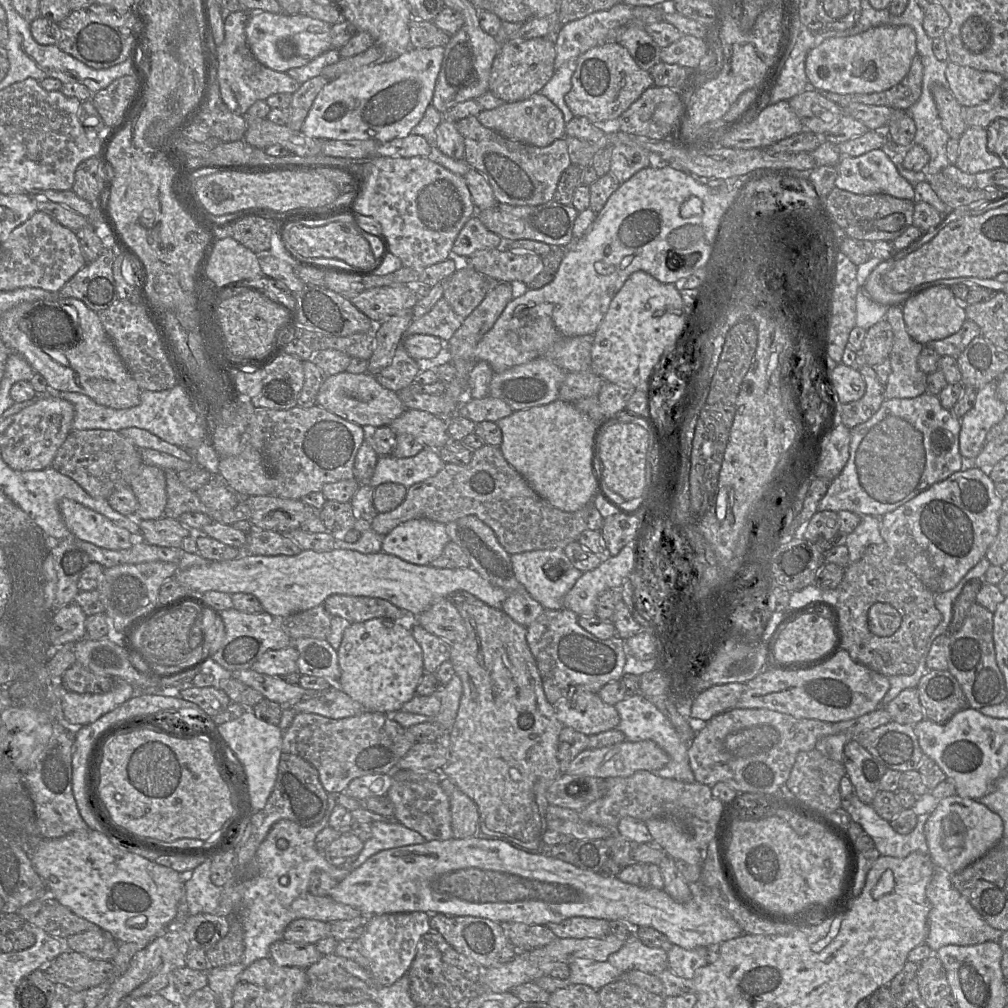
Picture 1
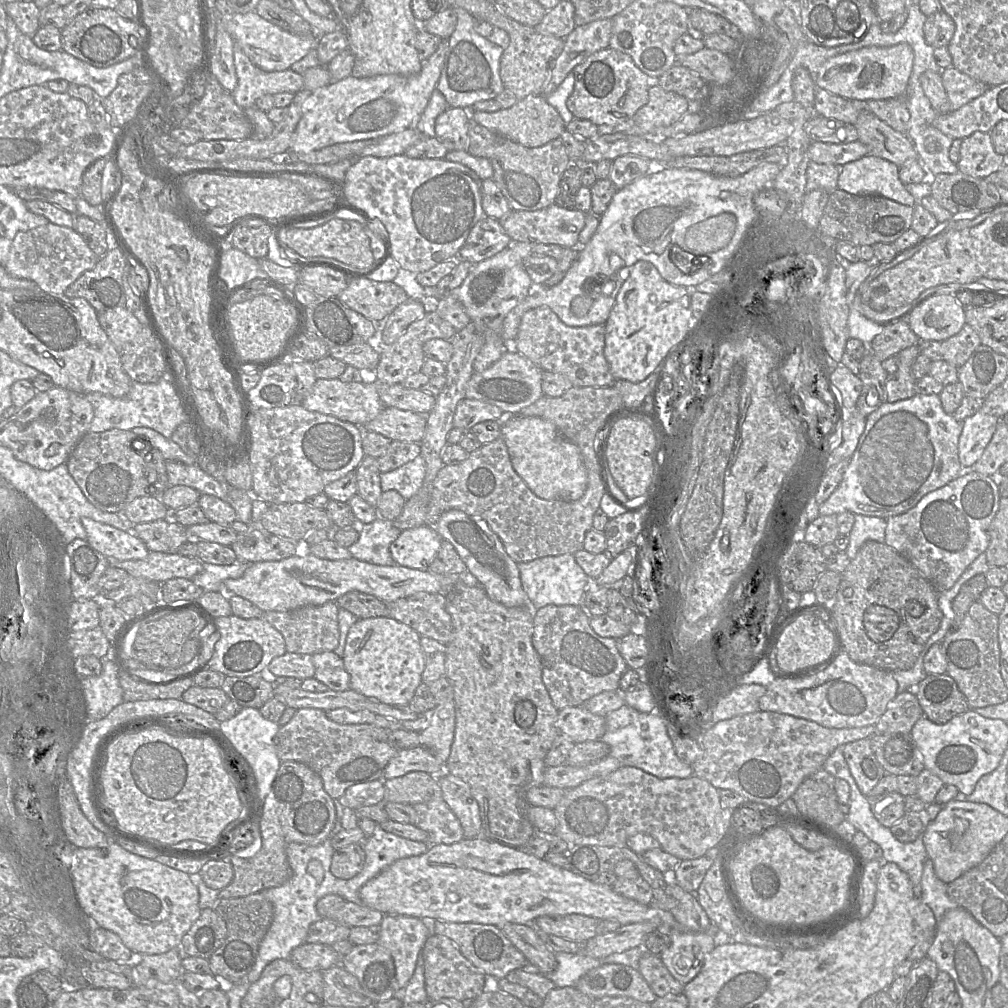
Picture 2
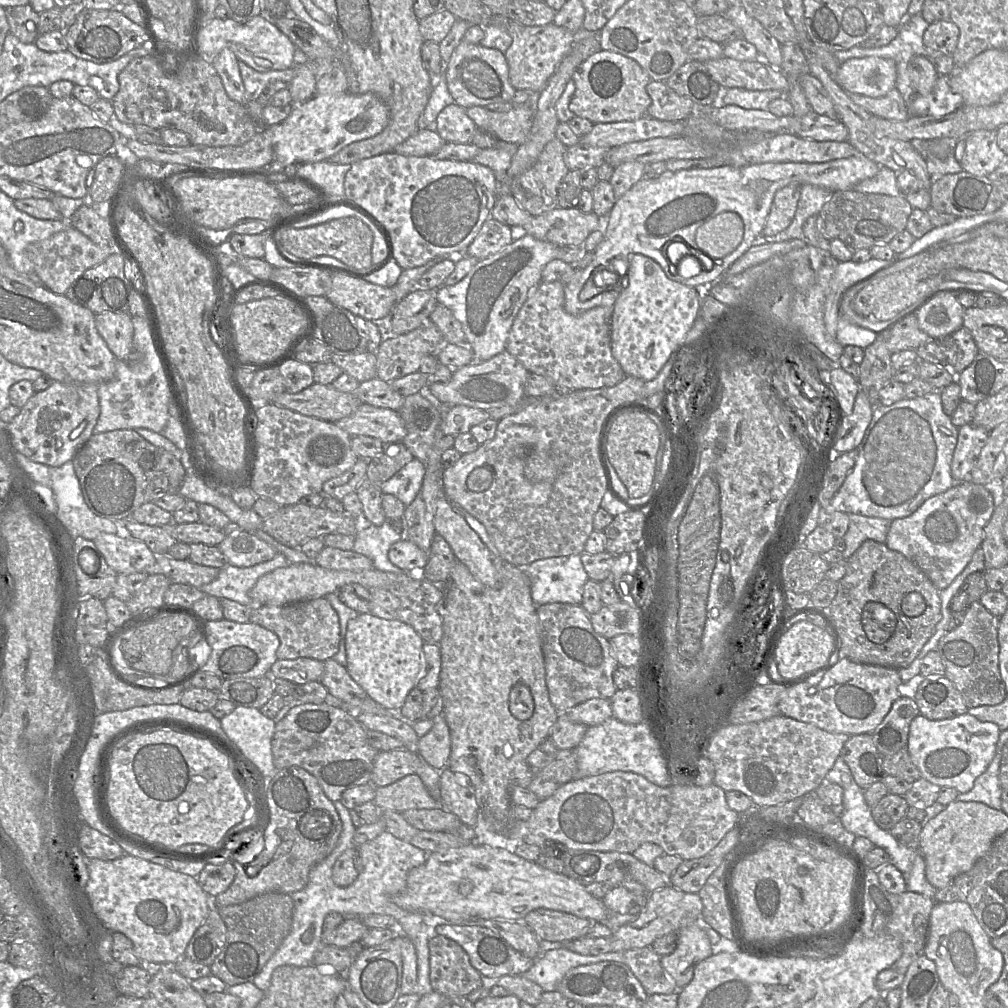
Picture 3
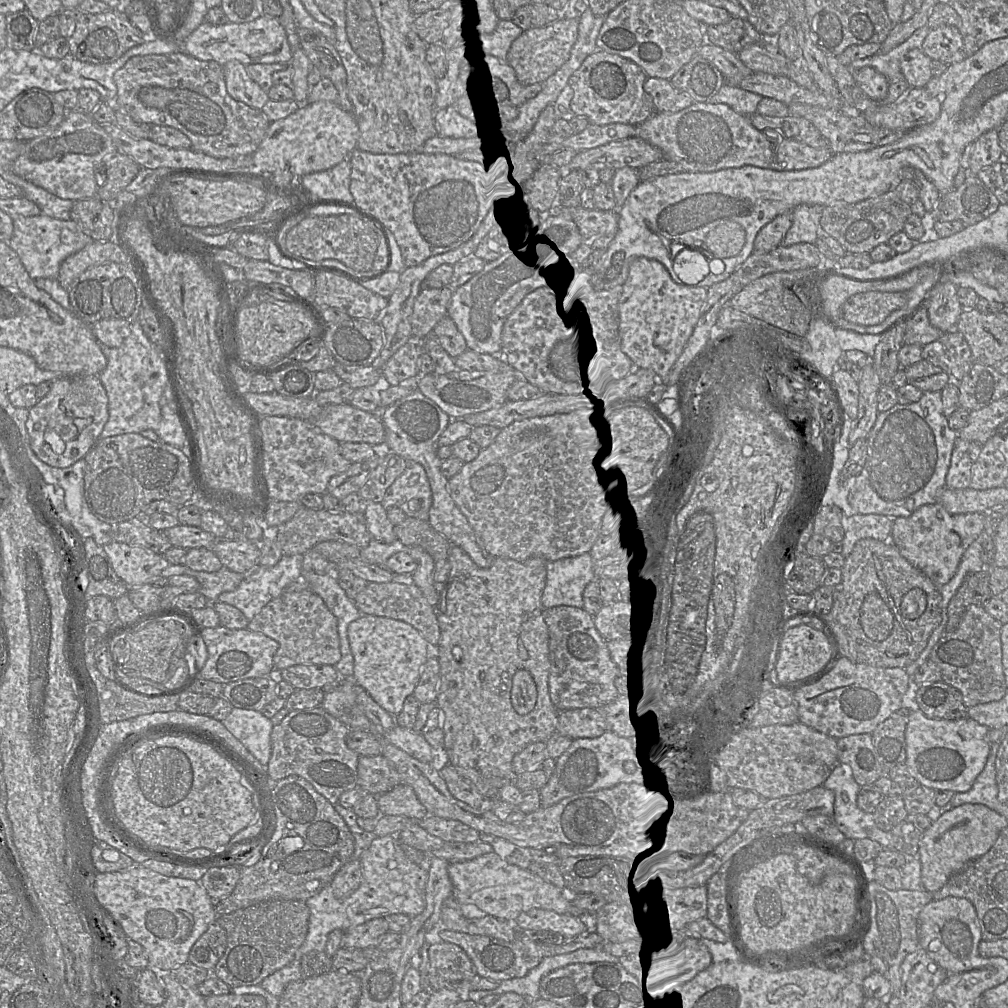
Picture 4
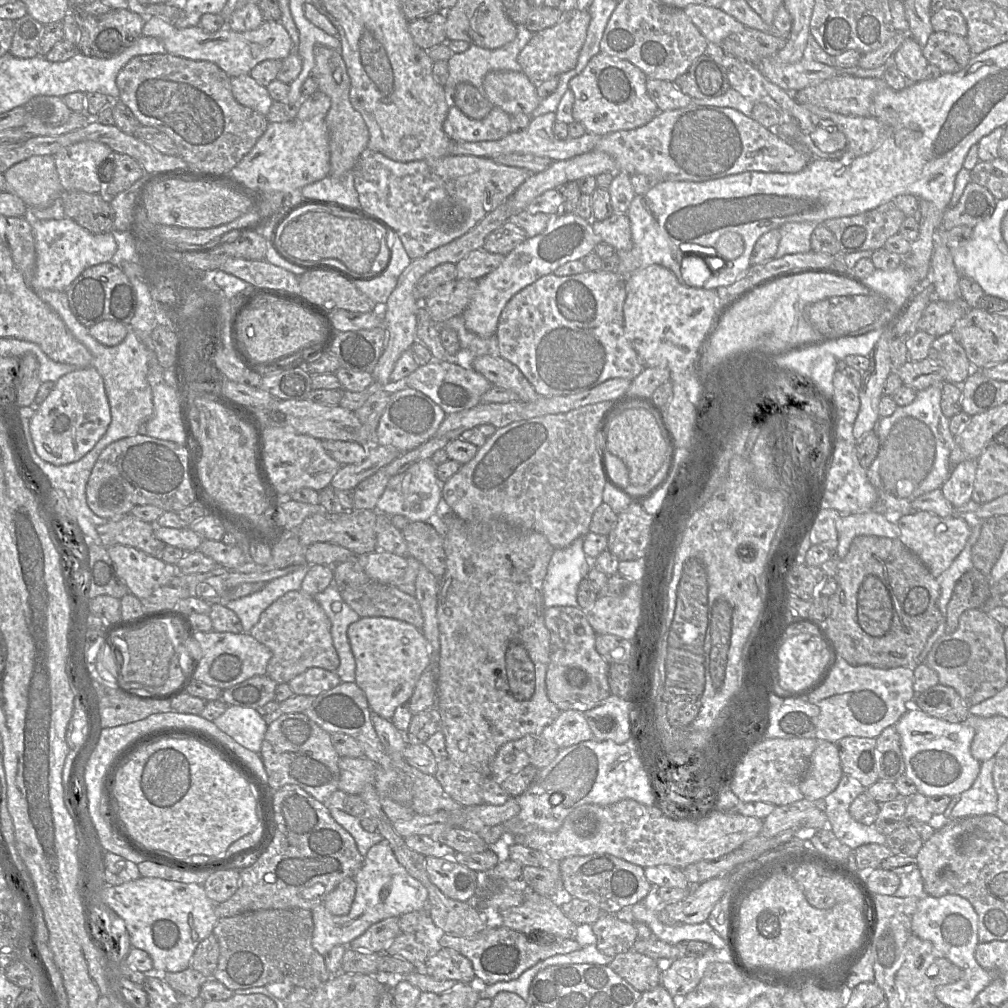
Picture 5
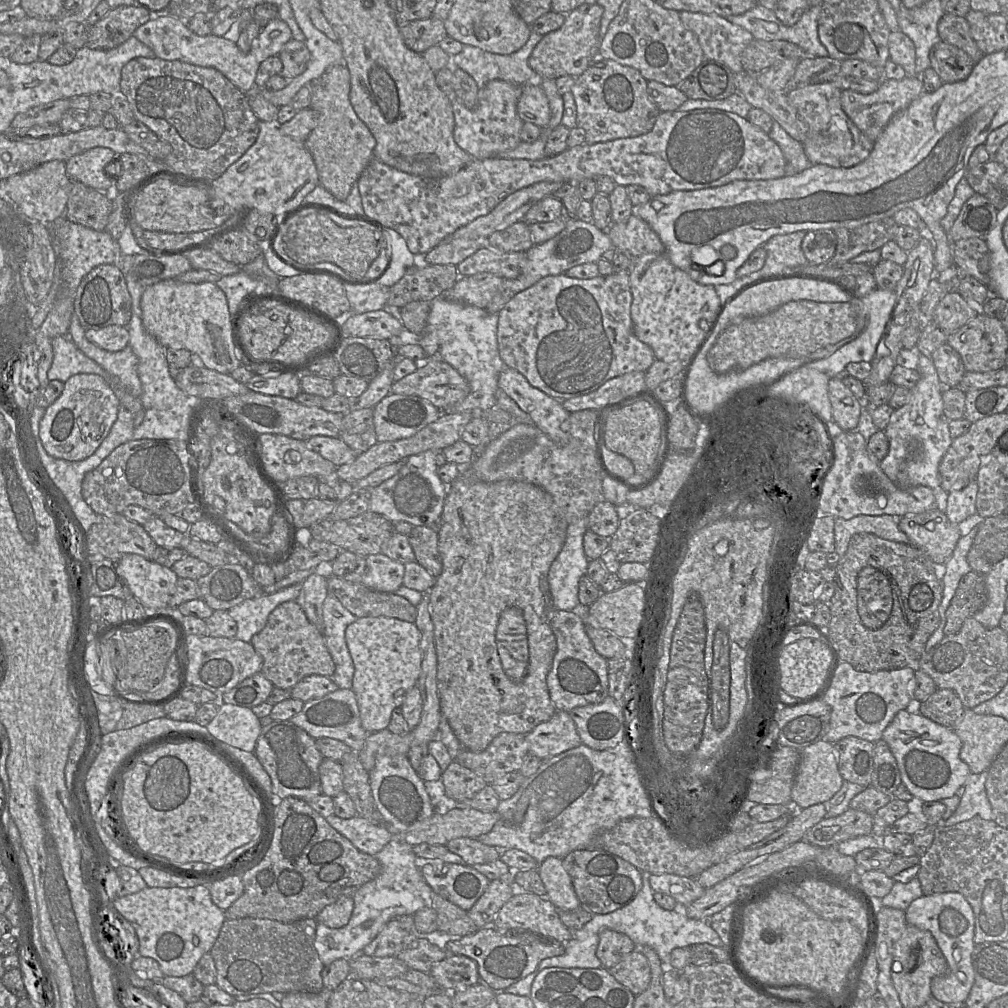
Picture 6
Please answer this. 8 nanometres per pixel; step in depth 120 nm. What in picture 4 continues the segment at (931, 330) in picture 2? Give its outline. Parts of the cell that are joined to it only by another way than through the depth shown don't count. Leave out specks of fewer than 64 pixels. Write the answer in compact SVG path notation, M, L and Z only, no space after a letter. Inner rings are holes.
M938 282L925 301L930 324L946 333L955 328L963 311L957 297L958 287L952 282Z

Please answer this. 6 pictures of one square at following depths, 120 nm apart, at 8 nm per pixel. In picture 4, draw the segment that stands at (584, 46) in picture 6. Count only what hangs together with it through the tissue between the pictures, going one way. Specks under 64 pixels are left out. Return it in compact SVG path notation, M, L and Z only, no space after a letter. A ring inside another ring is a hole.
M561 17L544 27L523 31L512 46L509 62L524 86L543 83L569 59L577 40L578 26L579 19Z

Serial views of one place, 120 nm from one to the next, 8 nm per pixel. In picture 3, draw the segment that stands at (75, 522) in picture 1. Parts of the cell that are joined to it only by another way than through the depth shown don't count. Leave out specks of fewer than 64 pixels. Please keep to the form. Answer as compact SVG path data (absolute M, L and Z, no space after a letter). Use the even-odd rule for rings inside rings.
M100 533L93 542L118 574L144 572L157 560L145 543L127 534Z

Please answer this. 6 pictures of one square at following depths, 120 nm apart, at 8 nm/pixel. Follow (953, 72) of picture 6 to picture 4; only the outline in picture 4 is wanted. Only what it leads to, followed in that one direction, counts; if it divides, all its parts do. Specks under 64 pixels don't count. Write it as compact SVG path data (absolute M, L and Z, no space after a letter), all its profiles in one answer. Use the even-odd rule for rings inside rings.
M950 25L930 30L922 44L922 51L930 59L947 65L959 63L967 58L960 31Z

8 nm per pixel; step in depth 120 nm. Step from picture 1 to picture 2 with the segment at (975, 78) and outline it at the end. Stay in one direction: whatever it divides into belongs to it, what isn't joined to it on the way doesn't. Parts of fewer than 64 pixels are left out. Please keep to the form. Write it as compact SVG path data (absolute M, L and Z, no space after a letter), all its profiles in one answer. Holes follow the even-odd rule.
M953 65L942 71L941 78L952 111L958 110L990 88L987 84L962 73Z

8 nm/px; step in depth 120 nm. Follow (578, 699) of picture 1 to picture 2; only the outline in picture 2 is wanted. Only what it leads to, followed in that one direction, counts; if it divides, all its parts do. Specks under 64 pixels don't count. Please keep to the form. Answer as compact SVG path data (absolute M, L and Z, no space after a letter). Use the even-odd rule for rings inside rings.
M583 705L558 711L556 727L574 743L600 740L606 730L605 718L589 712Z

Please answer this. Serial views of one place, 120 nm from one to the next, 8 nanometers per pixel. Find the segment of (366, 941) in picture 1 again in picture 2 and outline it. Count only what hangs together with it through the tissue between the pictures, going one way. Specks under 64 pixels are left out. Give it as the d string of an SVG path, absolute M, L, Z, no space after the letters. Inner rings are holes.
M384 915L377 944L387 949L393 960L398 989L405 987L415 971L418 957L431 933L421 918Z

